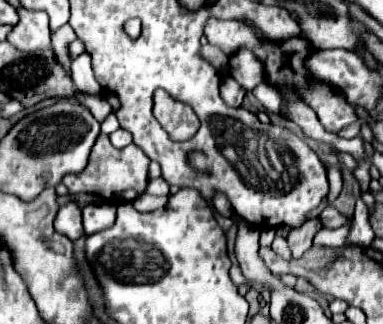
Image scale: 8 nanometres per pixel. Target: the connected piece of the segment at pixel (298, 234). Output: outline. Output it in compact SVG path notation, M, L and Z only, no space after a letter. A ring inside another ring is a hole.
M311 219L311 223L305 223L303 227L299 229L291 229L287 233L287 243L289 243L289 249L293 251L295 259L303 257L309 249L311 249L311 241L313 241L313 235L321 229L321 221L319 219Z

